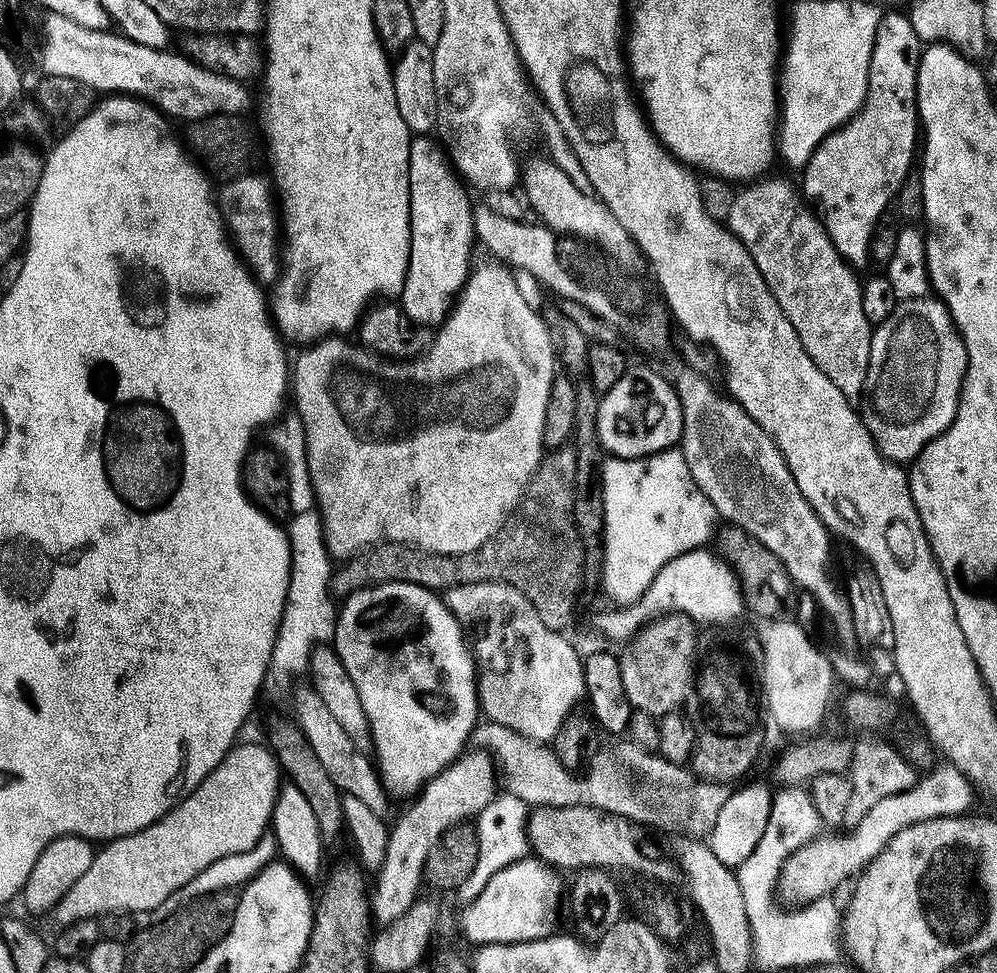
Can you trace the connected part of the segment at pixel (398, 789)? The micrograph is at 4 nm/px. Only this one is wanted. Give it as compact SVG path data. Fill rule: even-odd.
M390 582L389 584L375 584L373 588L359 588L357 592L351 592L338 608L334 647L338 658L342 662L342 666L345 667L346 674L350 676L350 682L354 684L354 690L358 692L358 698L362 698L362 710L366 710L366 718L370 722L370 730L372 731L374 764L378 769L379 780L389 797L415 797L427 781L438 775L465 751L466 746L464 746L464 743L467 740L469 743L470 737L478 724L476 716L478 720L478 717L481 715L480 699L476 696L474 653L469 641L466 639L465 629L460 621L457 620L456 615L450 611L447 603L441 597L439 600L436 596L439 595L430 588L414 586L410 582Z

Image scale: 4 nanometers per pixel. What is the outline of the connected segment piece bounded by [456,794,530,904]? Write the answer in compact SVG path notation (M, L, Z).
M500 794L495 796L476 817L474 827L478 838L478 857L473 873L456 890L456 896L462 900L461 903L467 904L476 899L493 874L527 855L529 849L527 841L529 811L527 804L517 796Z

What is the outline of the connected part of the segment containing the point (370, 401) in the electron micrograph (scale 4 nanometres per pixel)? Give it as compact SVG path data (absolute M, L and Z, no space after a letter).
M487 262L481 268L473 267L468 275L467 284L461 289L451 306L451 311L445 317L442 324L435 329L434 335L431 337L430 343L425 347L424 351L415 358L401 360L399 362L386 362L385 357L369 350L367 347L361 346L359 343L351 344L348 338L341 338L339 335L333 334L323 340L317 340L315 344L309 344L303 349L304 352L297 360L294 360L294 367L290 372L290 392L294 397L296 395L296 408L302 426L304 427L304 437L306 438L306 466L310 466L310 482L314 486L314 494L316 495L315 507L320 513L322 526L324 527L324 537L326 538L326 546L328 553L332 556L333 561L343 562L350 556L355 556L357 552L364 551L365 548L371 548L373 544L410 544L419 546L425 552L437 552L438 554L446 554L447 556L457 556L458 554L466 554L470 550L478 550L478 546L482 546L493 536L498 529L504 524L504 521L512 515L513 508L520 503L520 498L524 494L528 483L532 481L532 476L536 472L536 467L540 464L542 453L545 451L544 439L542 438L542 422L546 422L546 402L550 398L550 386L552 381L558 375L558 363L554 349L551 346L550 334L547 332L547 326L541 313L537 309L531 308L529 303L518 294L518 287L515 285L513 273L509 271L505 265L499 262Z

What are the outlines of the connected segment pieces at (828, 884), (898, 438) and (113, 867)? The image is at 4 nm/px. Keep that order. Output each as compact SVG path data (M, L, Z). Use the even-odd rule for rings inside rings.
M944 762L925 771L910 790L874 802L860 821L847 829L845 836L820 836L801 848L799 845L779 871L776 889L779 899L788 906L803 906L827 897L843 880L851 881L863 872L898 830L939 816L963 816L971 809L968 807L972 804L972 796L972 784L951 764Z
M935 295L899 301L890 318L873 327L864 392L858 401L858 411L877 450L887 460L901 466L907 465L931 440L948 429L960 405L960 391L967 369L964 339L952 321L947 306Z
M237 743L225 754L222 762L218 762L214 771L195 790L177 800L165 816L134 834L107 841L101 847L104 849L95 853L86 874L66 890L54 907L57 925L99 918L105 912L148 912L166 903L171 896L175 897L182 886L202 874L206 866L218 862L218 858L242 854L254 847L269 827L273 802L282 783L282 769L276 763L276 757L263 743L260 744Z

